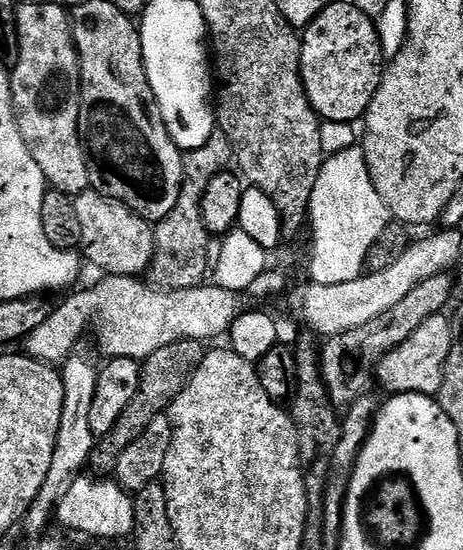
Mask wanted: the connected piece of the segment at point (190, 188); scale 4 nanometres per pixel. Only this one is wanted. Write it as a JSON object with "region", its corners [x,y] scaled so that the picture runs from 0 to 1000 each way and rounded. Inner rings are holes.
{"region":[[[467,244],[425,273],[402,278],[395,287],[395,336],[382,360],[382,375],[335,415],[339,456],[322,502],[348,524],[417,524],[449,507],[460,487],[460,431],[449,422],[434,389],[434,360],[443,344],[469,316],[492,311],[503,298],[503,271],[488,245]],[[456,458],[456,465],[454,465]],[[447,502],[447,505],[445,505]]]}

